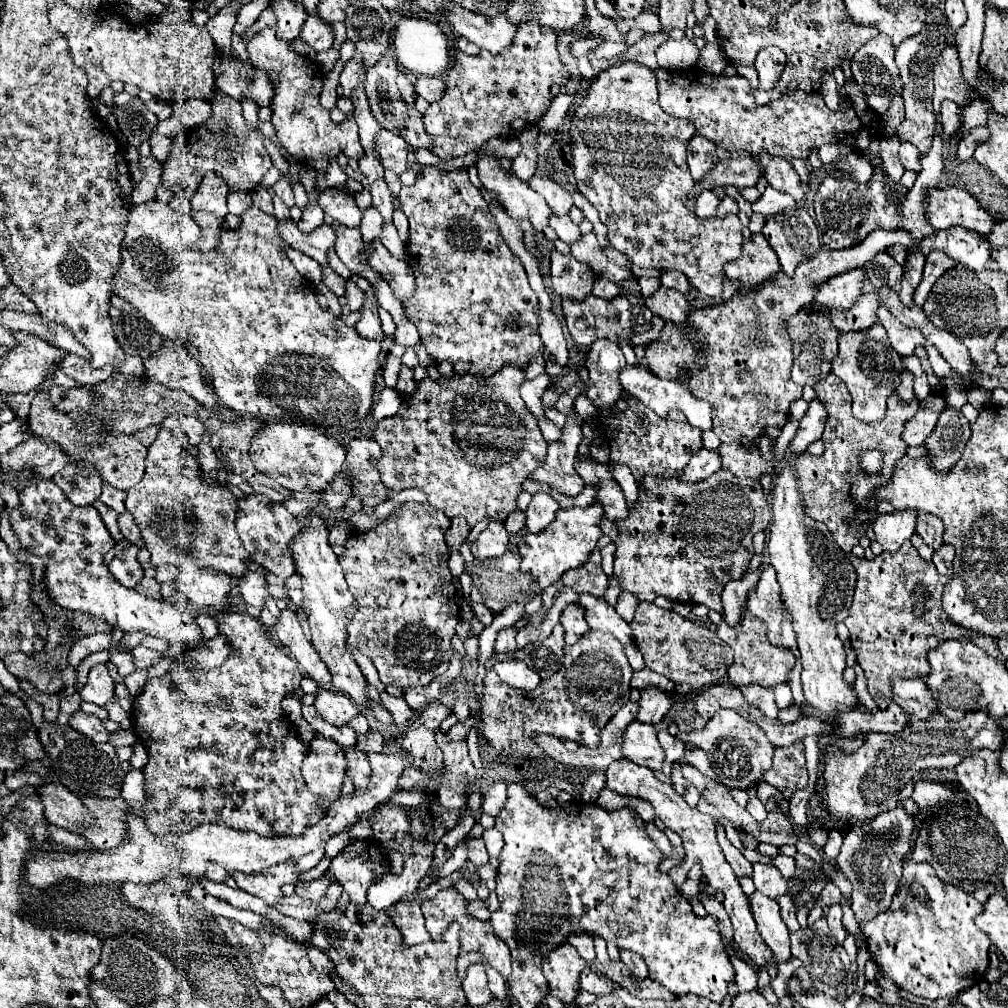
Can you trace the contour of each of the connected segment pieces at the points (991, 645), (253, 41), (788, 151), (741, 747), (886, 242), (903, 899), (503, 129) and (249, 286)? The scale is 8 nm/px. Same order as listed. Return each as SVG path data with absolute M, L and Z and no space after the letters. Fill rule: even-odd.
M910 540L902 544L898 554L884 554L882 552L874 560L856 558L856 556L850 554L850 560L852 560L852 566L856 568L858 584L856 584L854 600L852 600L852 606L850 606L850 616L844 620L844 624L850 630L852 648L856 650L858 664L864 670L866 680L868 680L870 696L874 698L878 708L886 708L890 704L890 678L918 678L920 674L930 672L926 652L930 648L936 648L942 640L950 640L950 638L964 640L966 638L968 642L974 642L974 644L982 646L982 650L986 650L986 654L990 654L992 658L996 658L996 660L1000 658L996 638L984 638L984 636L978 636L978 634L970 634L968 630L962 630L962 626L954 626L952 622L948 622L946 614L942 614L942 590L944 590L944 586L948 584L950 578L940 574L932 562L922 560ZM914 588L920 588L920 590L926 592L926 604L924 604L926 612L920 614L920 616L918 614L914 616L914 608L912 608Z
M264 28L256 32L250 40L246 40L246 50L252 64L270 70L270 78L274 78L274 86L278 86L270 106L274 110L272 124L276 128L276 138L300 164L314 168L318 172L326 172L328 162L332 158L338 158L340 154L354 160L360 160L364 156L364 148L358 136L358 124L354 120L344 120L342 124L332 122L328 110L322 108L318 102L322 88L320 64L296 56L290 50L290 42L282 42L276 38L276 28Z
M660 66L654 72L662 110L670 116L692 120L702 136L728 152L744 150L750 156L758 156L768 150L772 156L792 160L808 158L812 148L826 142L844 144L856 152L864 152L870 140L884 136L882 116L868 106L866 94L854 80L848 78L840 88L840 110L830 112L822 96L806 94L802 90L788 90L780 100L758 106L754 102L750 84L742 76L712 76L698 70L670 72Z
M720 710L702 730L690 734L678 732L678 740L700 746L708 754L712 770L722 778L722 784L730 788L752 788L764 780L764 772L772 766L772 746L768 738L758 730L758 726L754 726L754 722L744 720L734 710Z
M874 230L874 234L870 234L870 238L866 238L858 246L852 246L850 250L838 250L838 252L822 250L822 254L814 254L810 258L804 258L798 264L798 268L796 268L796 272L792 276L788 276L788 274L784 274L780 270L768 282L758 286L756 290L736 292L730 302L724 302L724 304L718 304L718 306L710 306L710 308L692 310L688 314L688 320L690 320L690 324L694 328L692 334L680 332L674 322L666 322L666 326L664 326L662 334L658 336L658 340L654 340L646 348L646 358L650 362L648 368L658 378L682 380L682 382L688 384L688 390L696 398L702 398L702 400L710 402L714 432L722 440L718 452L720 452L724 470L730 470L736 478L754 478L754 480L760 480L762 476L772 474L772 464L762 458L758 446L756 446L756 450L748 450L742 444L742 440L744 438L746 440L758 440L764 426L782 428L788 422L788 408L790 408L790 404L794 400L802 398L802 386L792 382L792 378L790 378L790 370L792 370L792 340L790 340L790 336L786 332L788 318L794 316L804 304L812 304L814 302L814 298L810 298L810 290L814 290L814 282L822 282L822 278L832 278L834 274L842 274L846 270L862 268L878 252L886 250L892 244L900 244L904 248L910 248L910 238L906 238L906 234L902 230L892 230L892 232ZM698 352L702 354L702 358L704 358L704 354L712 354L708 364L706 364L706 368L704 368L704 364L696 362L696 354Z
M914 860L904 862L904 876L902 882L898 884L898 894L894 896L890 908L874 922L866 922L866 926L860 926L868 952L872 954L874 962L882 968L884 974L888 974L898 988L912 992L914 996L936 1000L944 998L948 994L958 994L974 984L980 984L984 980L986 968L989 966L988 951L991 940L982 934L974 926L974 916L978 916L982 910L982 904L968 892L942 882L936 874L934 868L926 862L916 864Z
M530 20L518 24L516 38L500 54L481 50L478 56L466 56L458 52L442 102L430 104L422 118L424 130L434 142L430 152L440 160L452 160L474 152L494 136L512 136L538 122L554 100L554 92L572 78L572 72L560 62L556 36L556 30Z
M156 202L156 212L152 208L152 236L148 238L148 234L146 234L146 244L144 244L142 236L136 236L132 242L130 240L124 242L122 266L120 266L118 274L112 280L112 292L116 296L124 298L126 302L130 302L164 338L184 340L184 344L192 342L200 350L200 364L210 374L214 392L218 394L218 398L226 406L230 406L238 414L254 416L254 418L260 418L260 420L278 420L278 422L290 420L290 422L298 422L298 424L304 424L304 426L318 426L330 438L354 432L356 424L366 418L366 412L372 410L372 394L374 394L372 386L374 386L374 378L376 378L376 370L378 370L380 342L372 342L372 340L362 338L354 328L348 328L340 318L336 318L334 314L330 314L330 312L326 312L318 306L312 284L306 278L302 278L298 274L298 270L294 268L294 264L286 258L282 248L288 248L288 246L282 244L282 238L278 238L278 230L274 230L274 226L278 226L276 216L262 214L256 206L252 206L242 214L240 228L222 232L220 244L216 248L212 248L210 252L194 252L194 244L200 238L198 224L190 216L172 210L168 204Z

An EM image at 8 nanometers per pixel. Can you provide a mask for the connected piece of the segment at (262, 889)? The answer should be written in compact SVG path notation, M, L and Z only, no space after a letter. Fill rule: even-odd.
M286 862L286 866L276 866L274 870L268 870L266 874L242 874L242 872L234 872L234 870L228 874L236 880L240 890L262 898L270 906L276 906L282 900L280 886L299 879L292 862Z

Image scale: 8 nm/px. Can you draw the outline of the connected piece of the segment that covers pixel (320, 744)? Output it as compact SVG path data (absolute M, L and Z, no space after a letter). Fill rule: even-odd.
M314 736L310 742L310 754L302 764L302 776L312 794L320 794L322 808L330 808L330 802L338 798L342 788L342 776L346 770L344 748L324 736Z

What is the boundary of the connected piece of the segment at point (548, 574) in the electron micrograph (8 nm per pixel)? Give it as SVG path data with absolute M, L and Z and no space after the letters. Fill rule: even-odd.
M598 502L588 508L572 508L572 510L558 510L556 522L548 528L540 530L538 534L524 534L518 540L518 554L522 556L520 572L532 576L532 592L542 594L548 586L552 586L560 576L570 570L578 568L586 562L590 552L596 548L598 538L602 536L598 522L604 516L604 510Z

